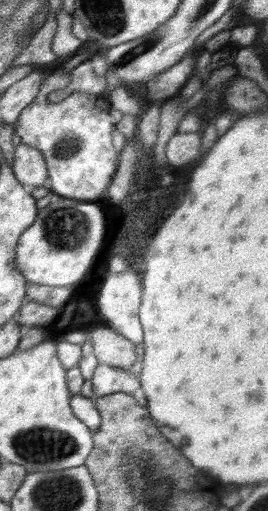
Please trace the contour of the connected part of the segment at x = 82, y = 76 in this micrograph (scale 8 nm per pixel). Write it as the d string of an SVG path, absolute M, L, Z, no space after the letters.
M89 59L69 71L71 72L71 82L65 89L51 91L47 97L49 101L58 103L73 92L100 94L109 86L106 77L99 77L94 72Z

